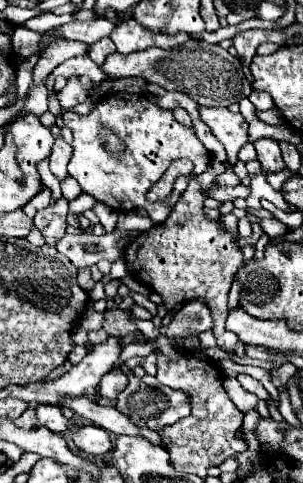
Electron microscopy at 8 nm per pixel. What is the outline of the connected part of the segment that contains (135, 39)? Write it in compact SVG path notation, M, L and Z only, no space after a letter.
M123 18L115 26L115 32L111 32L111 40L117 46L117 52L131 54L137 50L147 50L151 46L169 50L169 48L175 48L175 46L187 42L189 36L187 34L173 34L173 36L157 34L147 28L141 28L141 24L135 18Z

